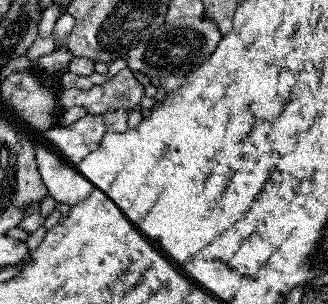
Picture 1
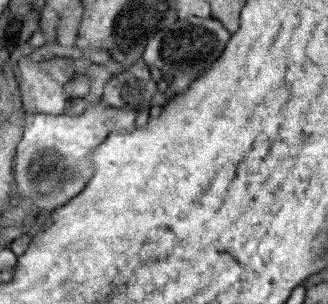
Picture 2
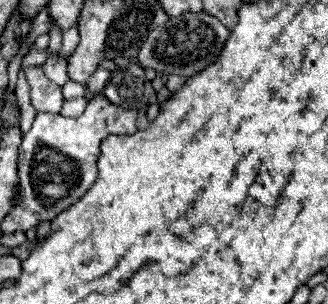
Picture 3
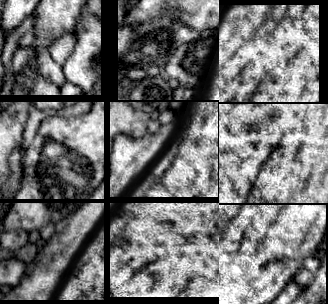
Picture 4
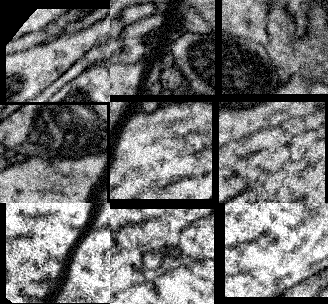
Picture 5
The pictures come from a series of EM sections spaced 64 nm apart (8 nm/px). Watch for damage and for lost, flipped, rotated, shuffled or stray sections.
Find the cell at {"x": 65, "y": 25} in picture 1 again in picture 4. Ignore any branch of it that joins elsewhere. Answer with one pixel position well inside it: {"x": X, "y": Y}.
{"x": 60, "y": 51}

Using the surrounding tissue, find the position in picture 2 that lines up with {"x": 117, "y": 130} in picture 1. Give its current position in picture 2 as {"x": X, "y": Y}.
{"x": 124, "y": 126}

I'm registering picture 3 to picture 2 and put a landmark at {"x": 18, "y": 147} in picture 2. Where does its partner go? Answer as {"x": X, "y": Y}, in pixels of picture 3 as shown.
{"x": 20, "y": 148}

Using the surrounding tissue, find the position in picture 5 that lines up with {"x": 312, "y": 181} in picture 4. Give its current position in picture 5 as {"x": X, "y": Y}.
{"x": 275, "y": 267}

